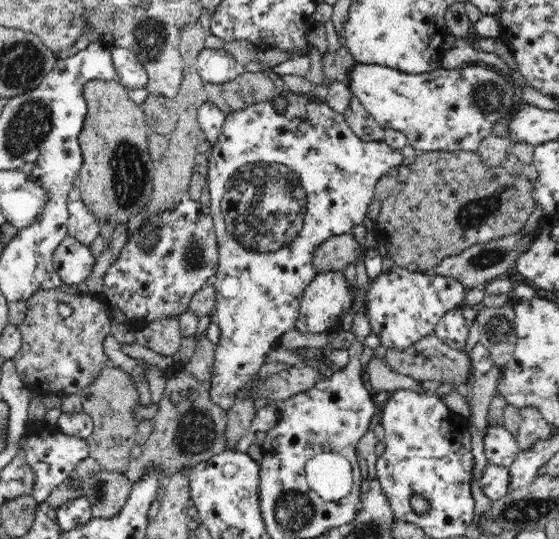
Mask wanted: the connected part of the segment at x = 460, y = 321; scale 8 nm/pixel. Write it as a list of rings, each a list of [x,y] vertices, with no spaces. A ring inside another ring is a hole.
[[[460,308],[448,310],[439,323],[436,324],[433,334],[445,342],[450,348],[464,351],[468,340],[468,324]]]

